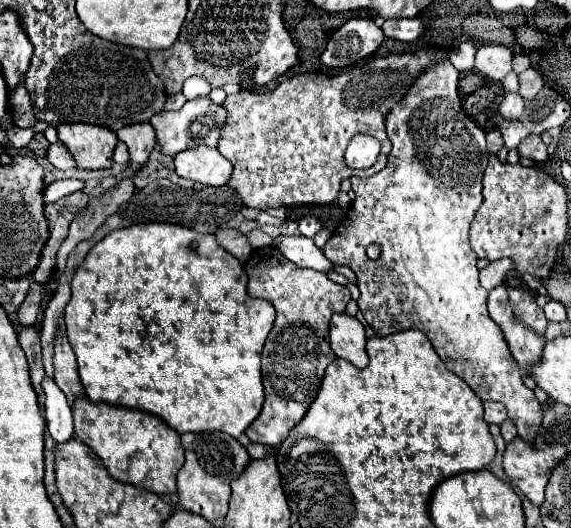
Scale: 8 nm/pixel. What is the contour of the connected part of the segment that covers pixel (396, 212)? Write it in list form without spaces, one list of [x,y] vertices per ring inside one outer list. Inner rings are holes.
[[[449,61],[425,71],[385,119],[387,135],[395,145],[389,153],[387,167],[367,179],[351,177],[355,199],[347,219],[327,241],[323,253],[327,253],[327,259],[333,259],[335,265],[347,265],[355,271],[361,291],[359,309],[379,337],[405,329],[423,331],[445,367],[459,375],[483,401],[503,403],[519,437],[525,443],[535,443],[543,421],[543,409],[535,393],[525,387],[505,335],[487,311],[487,291],[479,285],[477,255],[469,245],[469,225],[483,203],[481,181],[489,153],[485,147],[485,131],[467,127],[467,121],[473,119],[469,119],[461,105],[459,71]],[[371,243],[381,247],[377,261],[367,259],[365,249]]]

